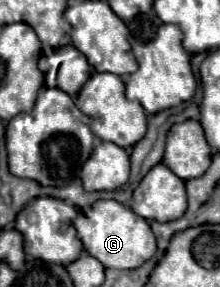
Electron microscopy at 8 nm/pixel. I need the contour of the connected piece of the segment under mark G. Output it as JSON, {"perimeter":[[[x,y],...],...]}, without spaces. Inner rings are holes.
{"perimeter":[[[97,200],[87,210],[81,210],[75,218],[75,230],[87,254],[97,258],[105,268],[139,268],[157,250],[149,222],[117,200]]]}

